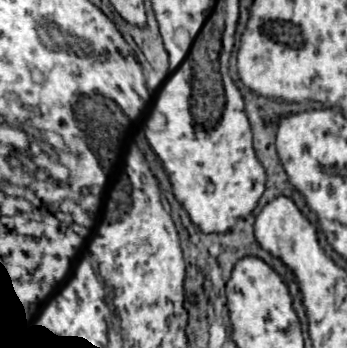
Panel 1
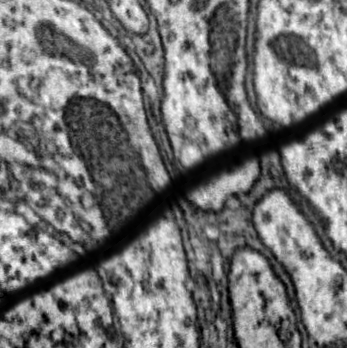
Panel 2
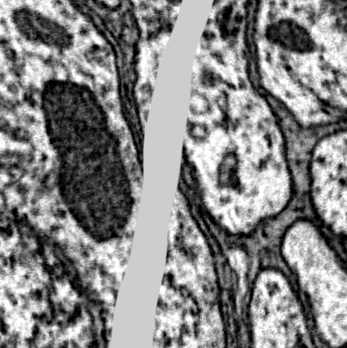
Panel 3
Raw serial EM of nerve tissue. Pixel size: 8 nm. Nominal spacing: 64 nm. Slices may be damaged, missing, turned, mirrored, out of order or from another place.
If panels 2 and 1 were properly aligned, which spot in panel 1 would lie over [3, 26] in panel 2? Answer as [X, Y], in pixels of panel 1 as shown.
[8, 21]

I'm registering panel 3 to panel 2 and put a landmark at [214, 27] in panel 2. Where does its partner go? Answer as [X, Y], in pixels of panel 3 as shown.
[221, 16]

